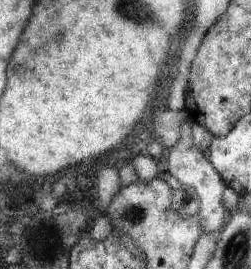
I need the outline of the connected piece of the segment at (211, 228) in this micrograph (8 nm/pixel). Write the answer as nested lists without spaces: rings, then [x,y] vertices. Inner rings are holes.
[[[185,120],[181,124],[181,140],[165,151],[168,161],[169,173],[176,177],[179,182],[185,186],[192,186],[197,191],[201,200],[201,222],[203,226],[203,235],[215,234],[219,232],[225,222],[227,222],[227,208],[223,204],[224,192],[227,190],[227,183],[223,180],[218,170],[213,168],[208,154],[201,152],[197,144],[193,142],[193,130],[191,130],[191,121]]]

